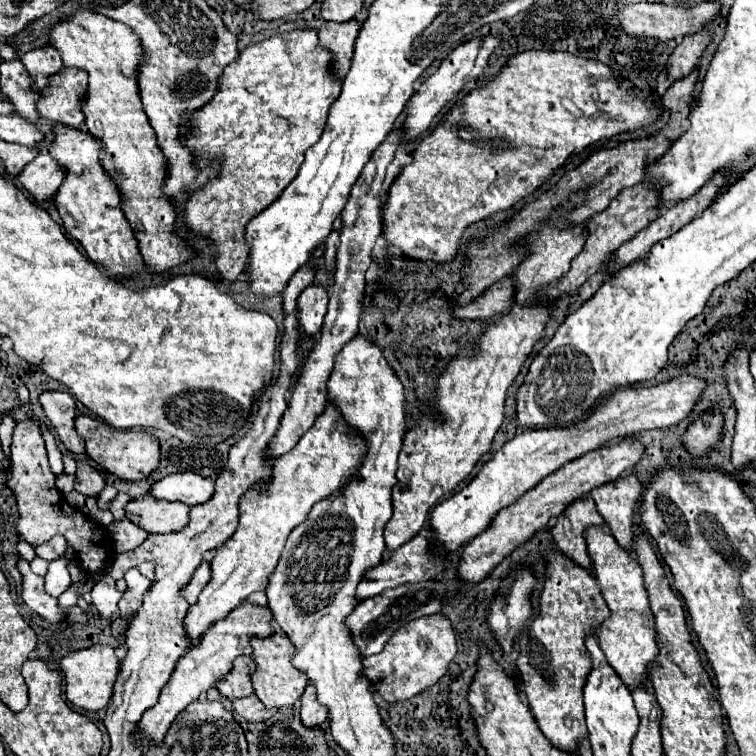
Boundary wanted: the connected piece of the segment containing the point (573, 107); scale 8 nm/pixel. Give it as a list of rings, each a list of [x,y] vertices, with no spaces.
[[[527,50],[521,54],[515,54],[509,58],[509,62],[503,66],[503,70],[491,78],[487,82],[487,86],[475,88],[471,90],[459,108],[453,108],[449,112],[449,116],[445,118],[445,124],[439,124],[429,136],[425,136],[419,146],[413,150],[413,162],[409,166],[405,166],[397,178],[393,180],[389,192],[387,192],[387,202],[383,206],[383,236],[389,244],[401,248],[401,252],[407,258],[413,260],[423,260],[423,262],[451,262],[453,256],[457,254],[459,242],[461,242],[461,234],[463,230],[481,220],[487,218],[493,212],[499,210],[507,210],[513,204],[517,204],[521,198],[527,198],[531,192],[535,192],[557,168],[561,168],[569,158],[577,156],[579,152],[583,152],[587,146],[599,142],[599,140],[609,140],[611,136],[619,134],[619,132],[631,132],[635,128],[643,128],[647,124],[653,124],[659,118],[659,108],[653,104],[653,98],[641,90],[627,90],[621,88],[619,82],[613,76],[613,70],[607,68],[603,62],[595,62],[589,58],[581,58],[569,52],[543,52],[543,50]]]

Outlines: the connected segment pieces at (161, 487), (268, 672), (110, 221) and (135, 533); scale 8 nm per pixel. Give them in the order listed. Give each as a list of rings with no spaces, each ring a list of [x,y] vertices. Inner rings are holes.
[[[177,472],[167,474],[165,478],[151,484],[149,494],[157,500],[183,502],[189,506],[207,502],[213,492],[213,480],[203,478],[195,472]]]
[[[275,634],[271,638],[253,638],[251,646],[253,646],[253,658],[257,662],[257,672],[253,674],[253,688],[255,688],[257,698],[267,708],[293,706],[301,698],[309,680],[291,662],[291,658],[295,656],[295,648],[291,646],[291,640],[287,640],[287,636]]]
[[[63,124],[53,126],[53,136],[55,138],[47,148],[47,154],[51,154],[51,158],[57,160],[59,166],[65,170],[63,184],[53,196],[53,202],[61,214],[65,232],[71,238],[79,240],[79,244],[85,248],[91,260],[101,262],[113,274],[129,276],[137,272],[139,266],[143,264],[143,258],[139,254],[135,232],[131,230],[121,210],[121,196],[115,184],[111,184],[111,178],[103,172],[103,166],[99,162],[103,144],[95,140],[91,134],[73,130]]]
[[[121,520],[121,522],[111,522],[109,528],[111,538],[113,538],[113,546],[117,554],[129,552],[137,546],[141,546],[145,542],[145,538],[149,536],[143,528],[135,526],[131,520]]]

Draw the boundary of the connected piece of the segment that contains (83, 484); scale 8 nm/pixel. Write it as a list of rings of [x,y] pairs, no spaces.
[[[77,462],[77,474],[75,474],[75,490],[83,496],[99,496],[99,492],[105,488],[105,480],[99,470],[91,468],[87,462]]]

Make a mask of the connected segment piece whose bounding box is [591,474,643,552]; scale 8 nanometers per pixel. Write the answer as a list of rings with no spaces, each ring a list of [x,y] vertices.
[[[629,474],[605,486],[599,486],[591,492],[591,498],[597,504],[599,514],[611,528],[611,534],[627,552],[635,552],[635,512],[639,506],[643,486],[641,482]]]

